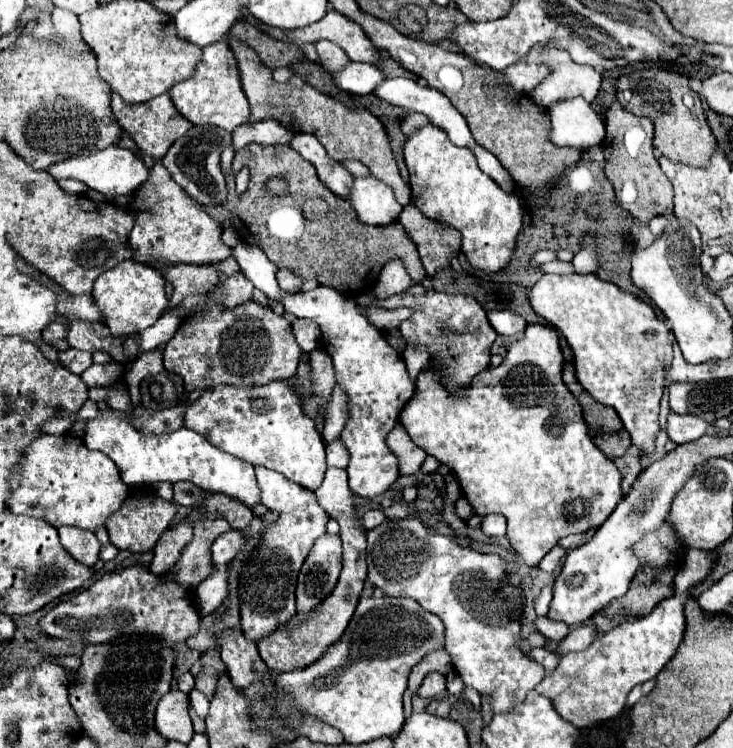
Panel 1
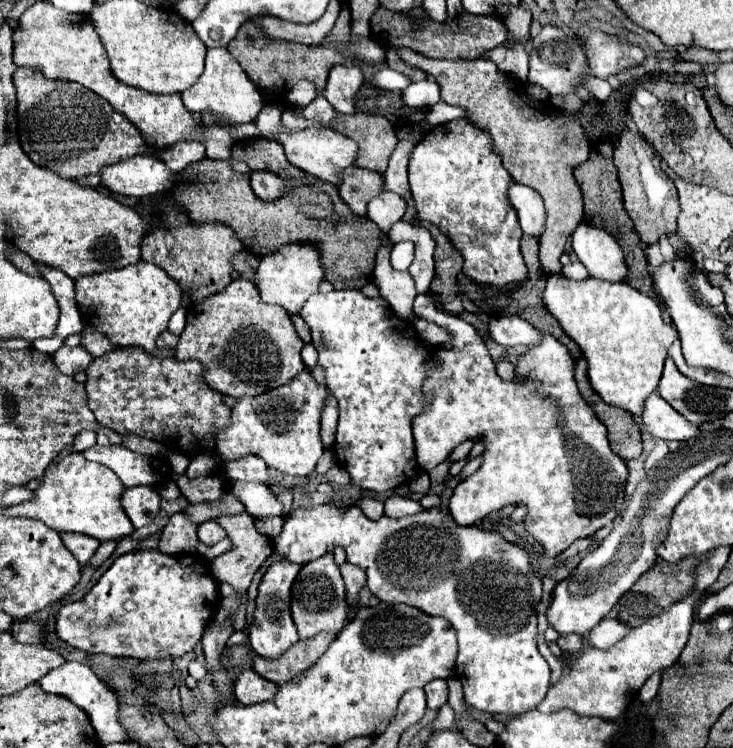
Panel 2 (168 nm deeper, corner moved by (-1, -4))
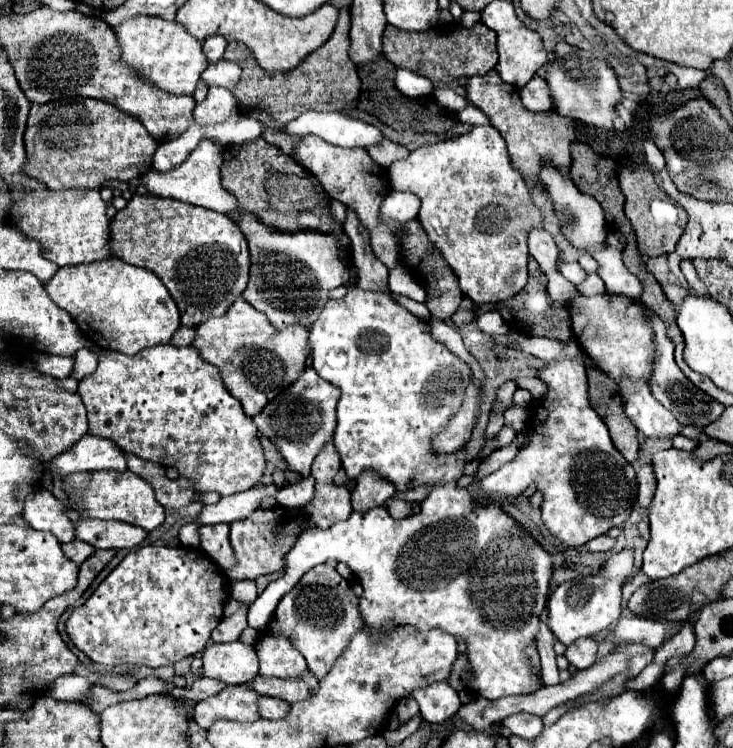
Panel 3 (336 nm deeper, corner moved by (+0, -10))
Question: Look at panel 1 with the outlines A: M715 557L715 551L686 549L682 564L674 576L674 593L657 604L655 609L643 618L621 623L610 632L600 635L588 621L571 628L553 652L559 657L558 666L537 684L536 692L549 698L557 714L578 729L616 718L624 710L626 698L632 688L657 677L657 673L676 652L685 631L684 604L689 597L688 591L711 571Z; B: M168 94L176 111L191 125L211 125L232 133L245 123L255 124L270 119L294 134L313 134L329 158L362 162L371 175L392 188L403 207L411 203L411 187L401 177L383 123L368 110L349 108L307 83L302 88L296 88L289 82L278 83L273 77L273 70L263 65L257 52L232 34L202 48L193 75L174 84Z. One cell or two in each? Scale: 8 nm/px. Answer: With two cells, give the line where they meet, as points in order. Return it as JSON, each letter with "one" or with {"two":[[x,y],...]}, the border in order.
{"A":{"two":[[597,634],[595,639],[586,648],[569,651],[559,657]]},"B":{"two":[[225,37],[226,44],[232,52],[237,66],[240,88],[248,101],[248,122]]}}

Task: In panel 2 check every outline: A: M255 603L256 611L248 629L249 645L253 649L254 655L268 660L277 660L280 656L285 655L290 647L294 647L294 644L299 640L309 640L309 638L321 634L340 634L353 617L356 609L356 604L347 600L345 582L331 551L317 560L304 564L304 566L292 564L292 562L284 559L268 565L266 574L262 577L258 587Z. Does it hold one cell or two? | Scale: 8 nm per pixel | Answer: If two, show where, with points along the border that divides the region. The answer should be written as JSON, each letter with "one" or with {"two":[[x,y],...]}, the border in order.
{"A":{"two":[[302,566],[291,583],[289,590],[289,611],[299,639]]}}

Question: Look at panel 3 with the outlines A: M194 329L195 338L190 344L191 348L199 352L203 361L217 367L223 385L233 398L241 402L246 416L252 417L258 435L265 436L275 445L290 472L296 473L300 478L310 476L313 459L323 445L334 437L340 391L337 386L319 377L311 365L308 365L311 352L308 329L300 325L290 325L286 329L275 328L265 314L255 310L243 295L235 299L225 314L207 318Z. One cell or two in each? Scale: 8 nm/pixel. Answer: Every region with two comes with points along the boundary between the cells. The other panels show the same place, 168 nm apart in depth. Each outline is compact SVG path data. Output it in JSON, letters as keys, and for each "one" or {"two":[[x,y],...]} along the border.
{"A":{"two":[[308,365],[293,383],[278,393],[258,413],[251,416]]}}

